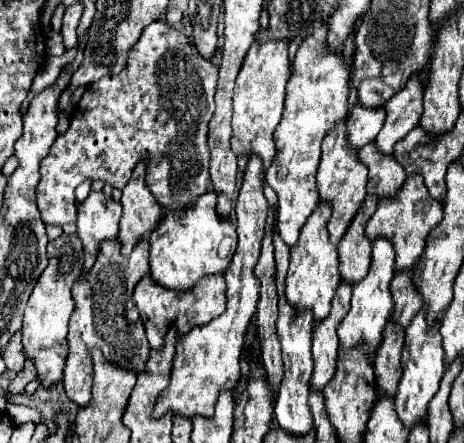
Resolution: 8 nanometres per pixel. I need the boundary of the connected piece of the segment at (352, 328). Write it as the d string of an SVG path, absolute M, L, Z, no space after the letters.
M379 236L379 238L373 240L371 268L369 268L367 276L353 286L351 308L349 308L347 316L341 320L341 324L337 328L341 346L345 350L349 350L349 348L353 348L353 346L357 346L361 342L365 342L365 344L369 344L371 354L375 354L377 344L381 342L383 328L385 328L385 324L387 324L387 320L391 318L391 312L393 312L393 296L391 296L391 290L389 290L393 274L395 274L395 248L393 248L393 244L391 244L389 238Z

